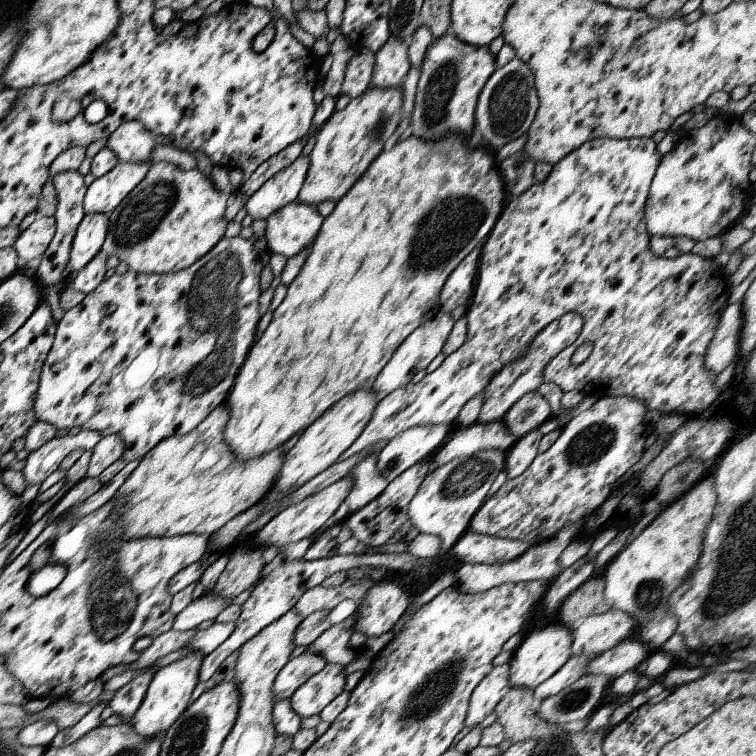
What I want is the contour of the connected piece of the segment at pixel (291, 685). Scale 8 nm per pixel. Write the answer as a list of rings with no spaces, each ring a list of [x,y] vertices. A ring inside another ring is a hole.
[[[306,649],[298,657],[290,659],[276,676],[272,690],[273,699],[282,700],[291,697],[297,688],[300,688],[306,680],[320,672],[328,663],[317,652]]]

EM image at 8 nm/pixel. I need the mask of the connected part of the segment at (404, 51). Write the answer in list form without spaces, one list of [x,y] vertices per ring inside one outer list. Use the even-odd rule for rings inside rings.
[[[400,37],[386,41],[375,52],[372,87],[400,87],[412,64],[409,59],[409,42]]]

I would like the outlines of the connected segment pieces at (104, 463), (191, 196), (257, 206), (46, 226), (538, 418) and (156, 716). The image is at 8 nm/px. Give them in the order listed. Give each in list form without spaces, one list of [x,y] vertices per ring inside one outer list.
[[[113,434],[102,437],[92,449],[92,457],[89,462],[86,477],[100,476],[112,463],[122,458],[125,449],[123,438]]]
[[[161,161],[152,162],[150,170],[142,182],[133,188],[118,206],[109,214],[109,229],[102,252],[106,256],[118,256],[120,262],[126,262],[130,271],[135,273],[167,275],[169,272],[188,268],[224,237],[226,221],[224,212],[232,197],[216,188],[212,179],[197,168],[184,171],[174,165]]]
[[[300,155],[290,166],[269,178],[247,200],[244,207],[253,219],[266,220],[279,208],[297,200],[309,171],[309,156]]]
[[[36,217],[34,222],[20,233],[13,247],[23,266],[30,260],[40,258],[54,238],[57,222],[54,217]]]
[[[536,390],[527,392],[521,399],[518,399],[505,412],[502,420],[513,436],[519,438],[531,430],[538,429],[545,420],[552,416],[550,403]]]
[[[190,651],[187,656],[157,670],[150,682],[142,704],[131,722],[134,730],[146,738],[163,736],[179,719],[192,700],[192,690],[199,682],[199,672],[204,660],[202,651]]]

